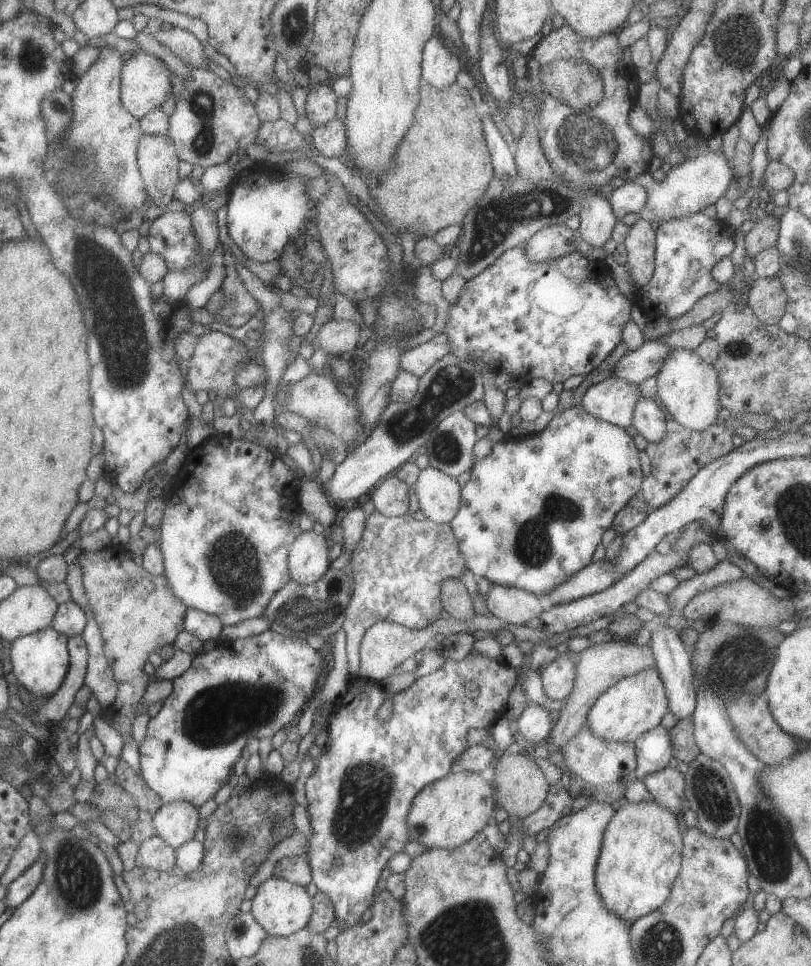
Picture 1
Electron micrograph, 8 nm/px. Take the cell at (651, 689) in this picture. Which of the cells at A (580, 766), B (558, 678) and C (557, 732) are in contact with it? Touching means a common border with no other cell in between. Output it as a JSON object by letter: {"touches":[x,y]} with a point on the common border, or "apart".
{"A":{"touches":[605,739]},"B":"apart","C":{"touches":[611,685]}}

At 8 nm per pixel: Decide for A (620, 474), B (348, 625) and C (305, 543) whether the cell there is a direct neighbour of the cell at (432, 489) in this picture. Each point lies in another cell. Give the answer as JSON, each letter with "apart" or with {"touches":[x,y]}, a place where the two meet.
{"A":{"touches":[457,507]},"B":{"touches":[436,522]},"C":"apart"}

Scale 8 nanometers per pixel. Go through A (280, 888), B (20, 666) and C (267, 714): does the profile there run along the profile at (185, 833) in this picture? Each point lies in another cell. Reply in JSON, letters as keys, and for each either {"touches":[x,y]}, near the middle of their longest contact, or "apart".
{"A":"apart","B":"apart","C":{"touches":[182,801]}}

